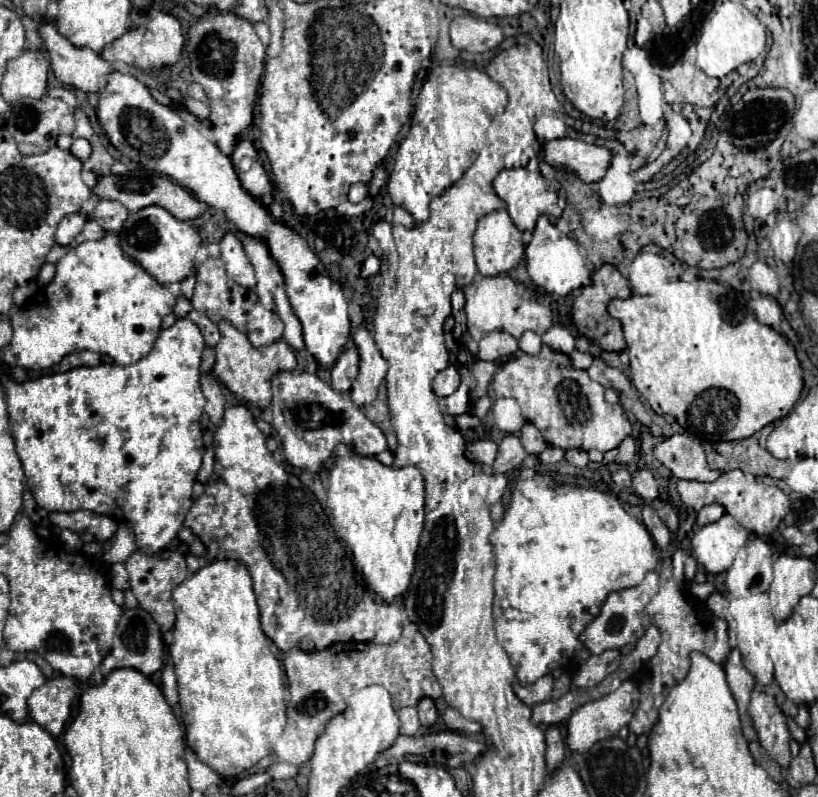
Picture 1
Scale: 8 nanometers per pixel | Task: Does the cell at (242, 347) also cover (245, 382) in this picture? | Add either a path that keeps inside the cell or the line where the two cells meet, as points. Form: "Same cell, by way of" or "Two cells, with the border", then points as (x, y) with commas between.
Same cell, by way of (248, 362), (239, 372)

